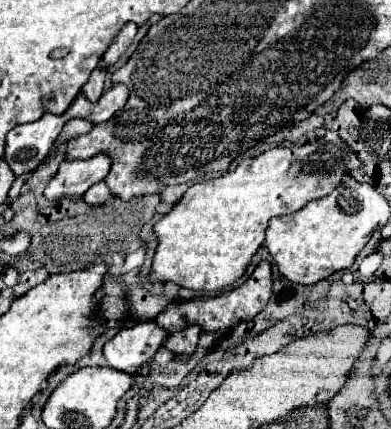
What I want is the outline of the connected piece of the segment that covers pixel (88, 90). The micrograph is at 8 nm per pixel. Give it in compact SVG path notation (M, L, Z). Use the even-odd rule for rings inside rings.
M100 62L100 66L92 72L90 80L84 84L82 88L82 94L90 100L90 102L98 102L100 96L102 96L102 90L104 90L104 76L106 76L106 68L104 68L104 62Z

